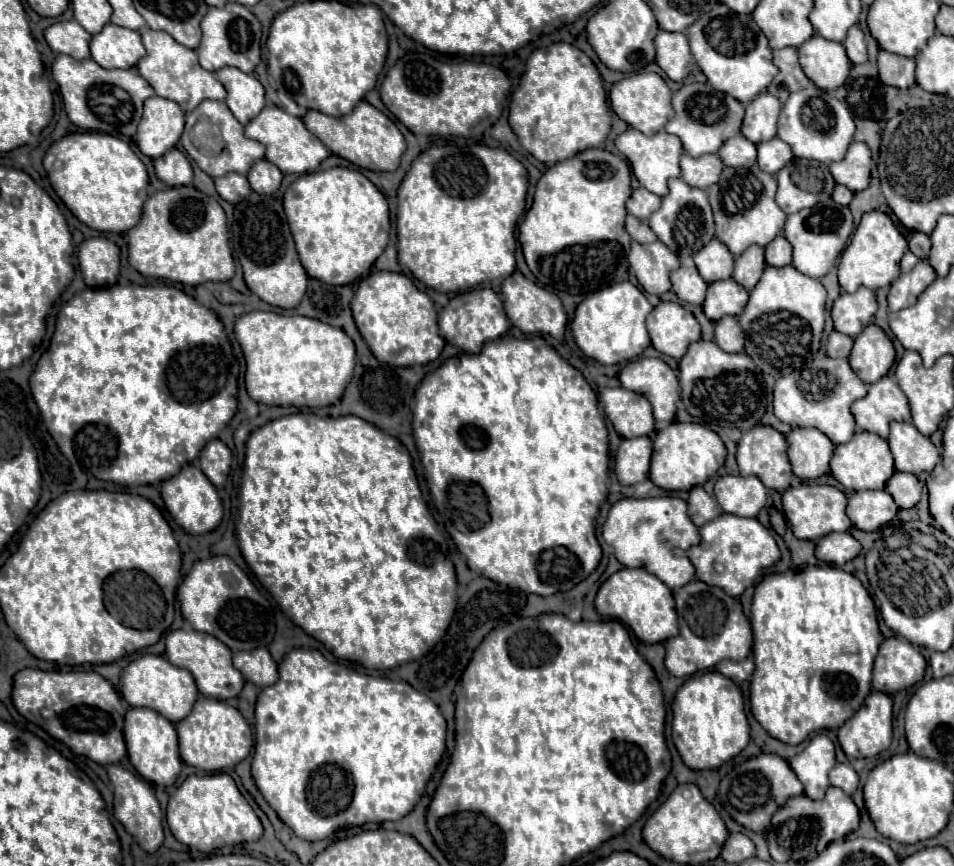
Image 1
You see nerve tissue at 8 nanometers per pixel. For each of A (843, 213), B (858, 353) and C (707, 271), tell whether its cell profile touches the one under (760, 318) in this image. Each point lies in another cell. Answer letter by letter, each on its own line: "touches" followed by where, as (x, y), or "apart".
A: touches (804, 273)
B: apart
C: apart

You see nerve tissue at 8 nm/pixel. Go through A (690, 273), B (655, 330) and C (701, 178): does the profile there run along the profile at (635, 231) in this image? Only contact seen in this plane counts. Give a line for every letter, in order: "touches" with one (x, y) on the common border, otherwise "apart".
A: apart
B: apart
C: apart

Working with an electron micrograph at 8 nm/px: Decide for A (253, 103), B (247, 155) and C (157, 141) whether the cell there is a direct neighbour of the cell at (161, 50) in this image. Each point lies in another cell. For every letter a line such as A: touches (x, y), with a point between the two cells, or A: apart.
A: touches (222, 85)
B: touches (203, 101)
C: touches (173, 100)

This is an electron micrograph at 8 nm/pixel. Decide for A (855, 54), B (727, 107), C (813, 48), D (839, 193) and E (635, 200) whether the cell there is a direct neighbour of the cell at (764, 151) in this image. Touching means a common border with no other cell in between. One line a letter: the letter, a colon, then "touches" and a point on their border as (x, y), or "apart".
A: apart
B: apart
C: apart
D: apart
E: apart

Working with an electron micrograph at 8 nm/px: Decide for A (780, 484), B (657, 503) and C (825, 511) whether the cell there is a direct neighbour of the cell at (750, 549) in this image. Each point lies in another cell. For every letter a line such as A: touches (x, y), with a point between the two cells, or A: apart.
A: apart
B: touches (688, 555)
C: apart

